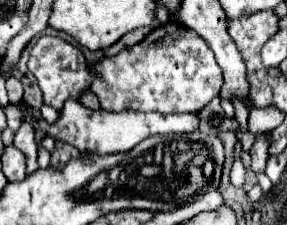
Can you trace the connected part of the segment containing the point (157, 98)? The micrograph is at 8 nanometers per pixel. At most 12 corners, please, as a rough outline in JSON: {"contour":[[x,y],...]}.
{"contour":[[175,22],[89,70],[107,112],[199,112],[221,68]]}

